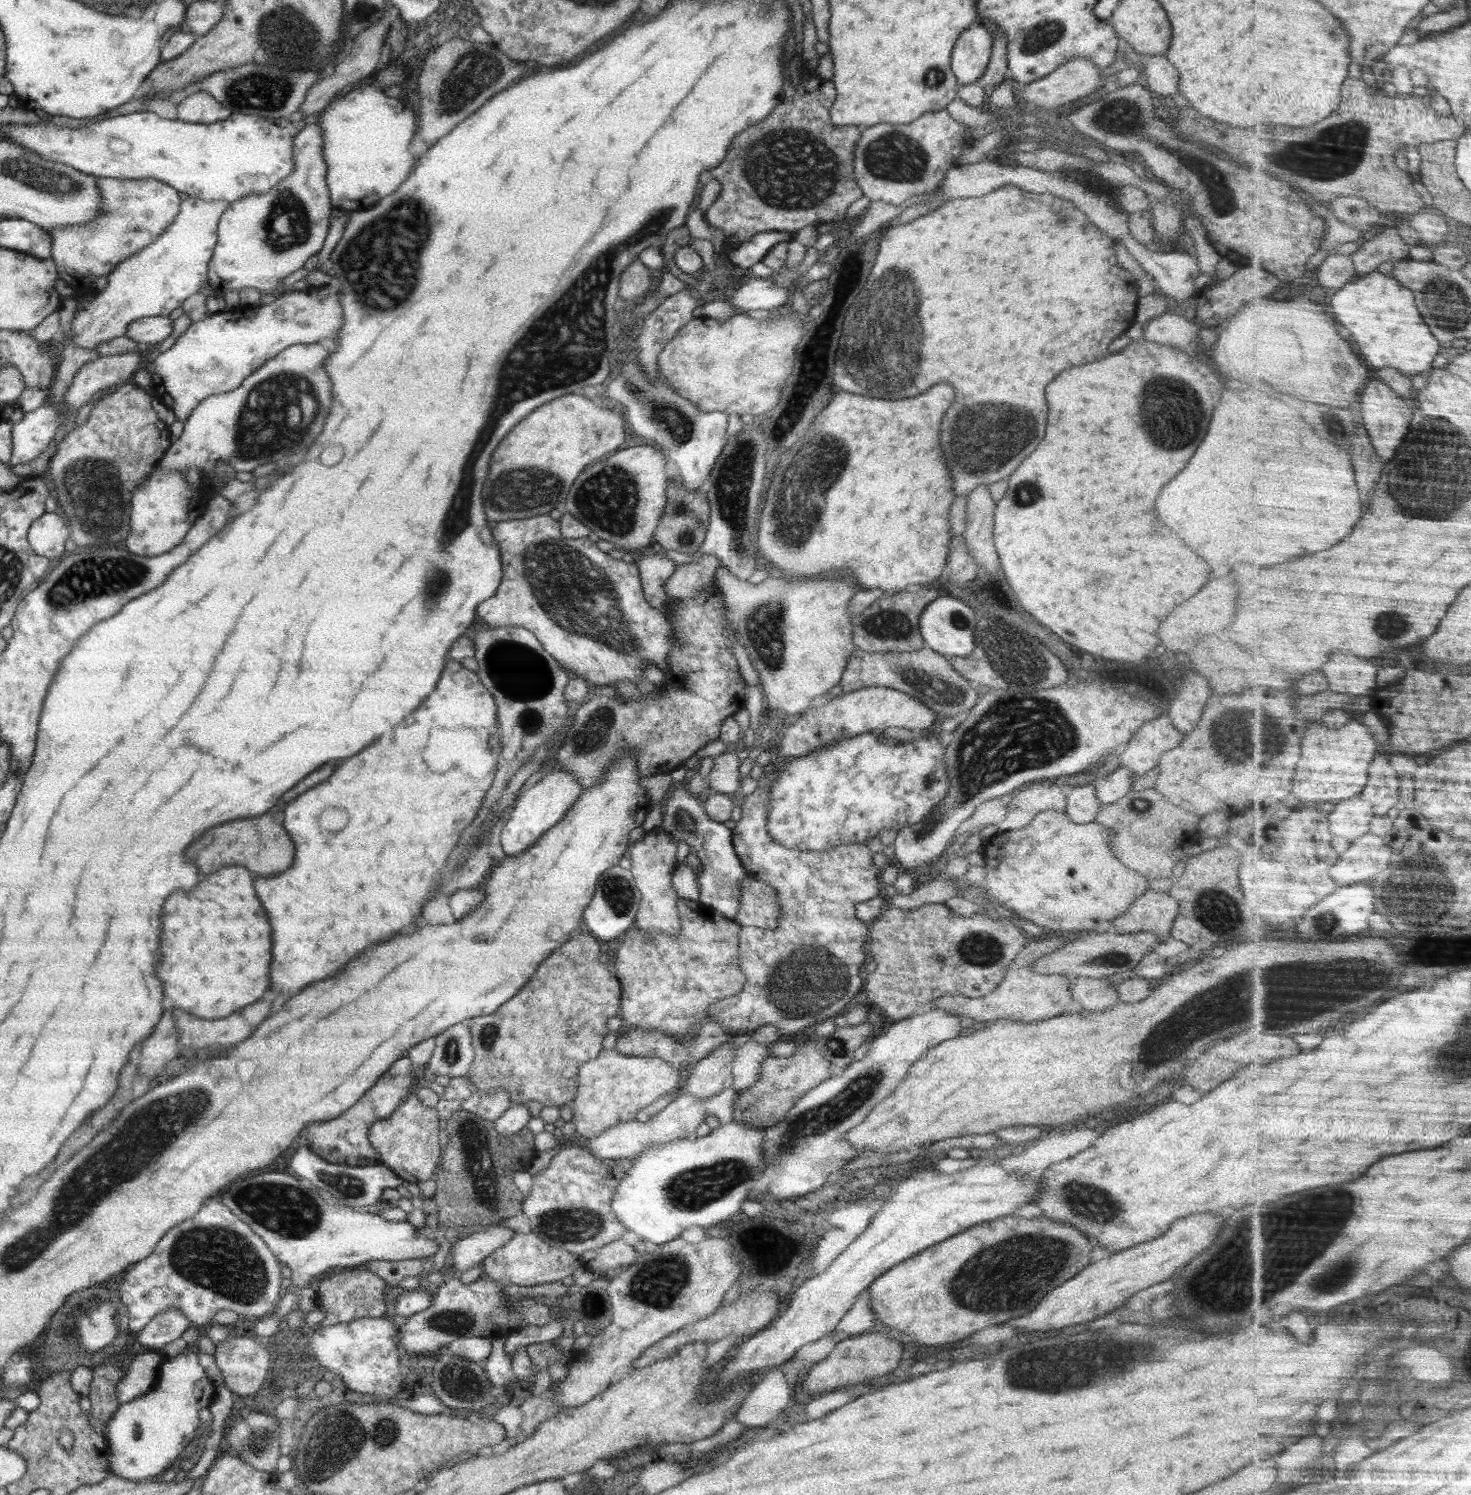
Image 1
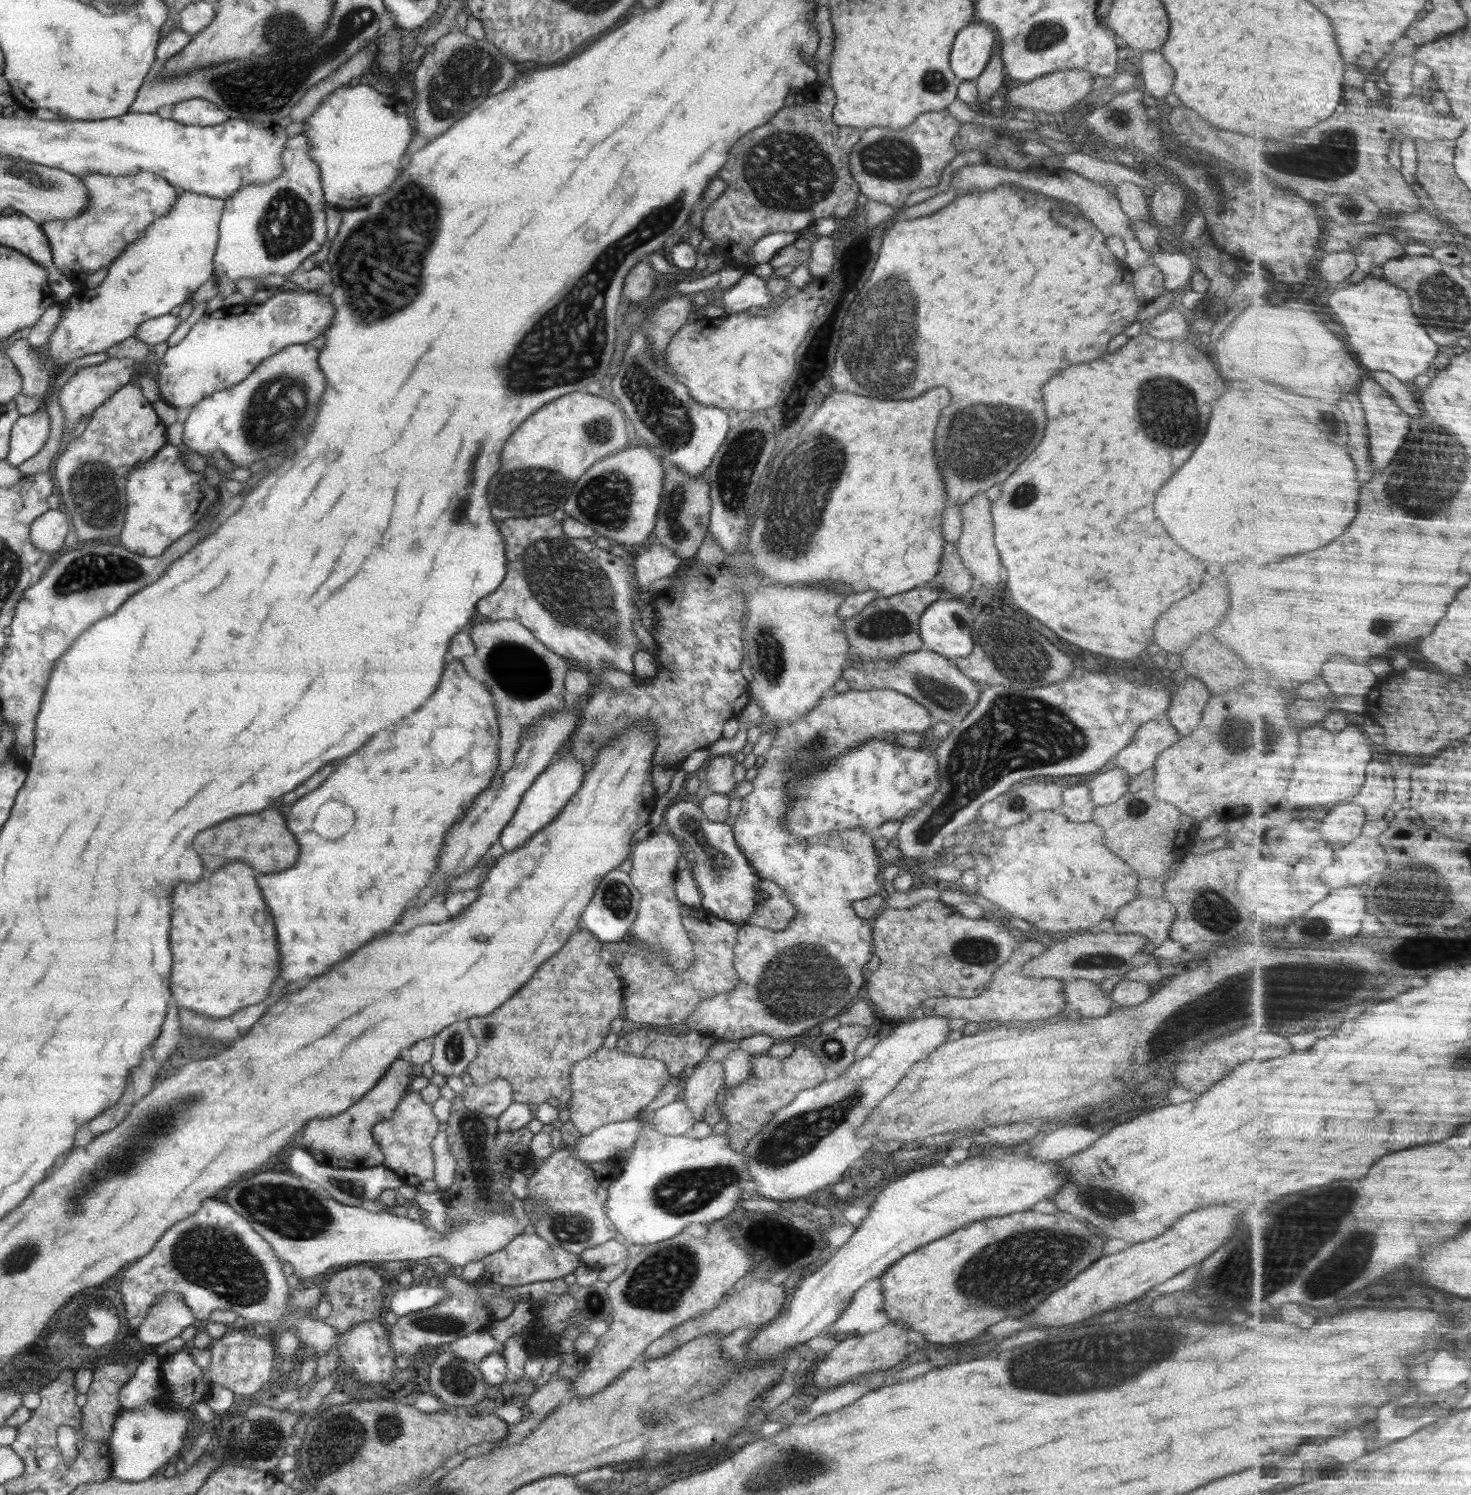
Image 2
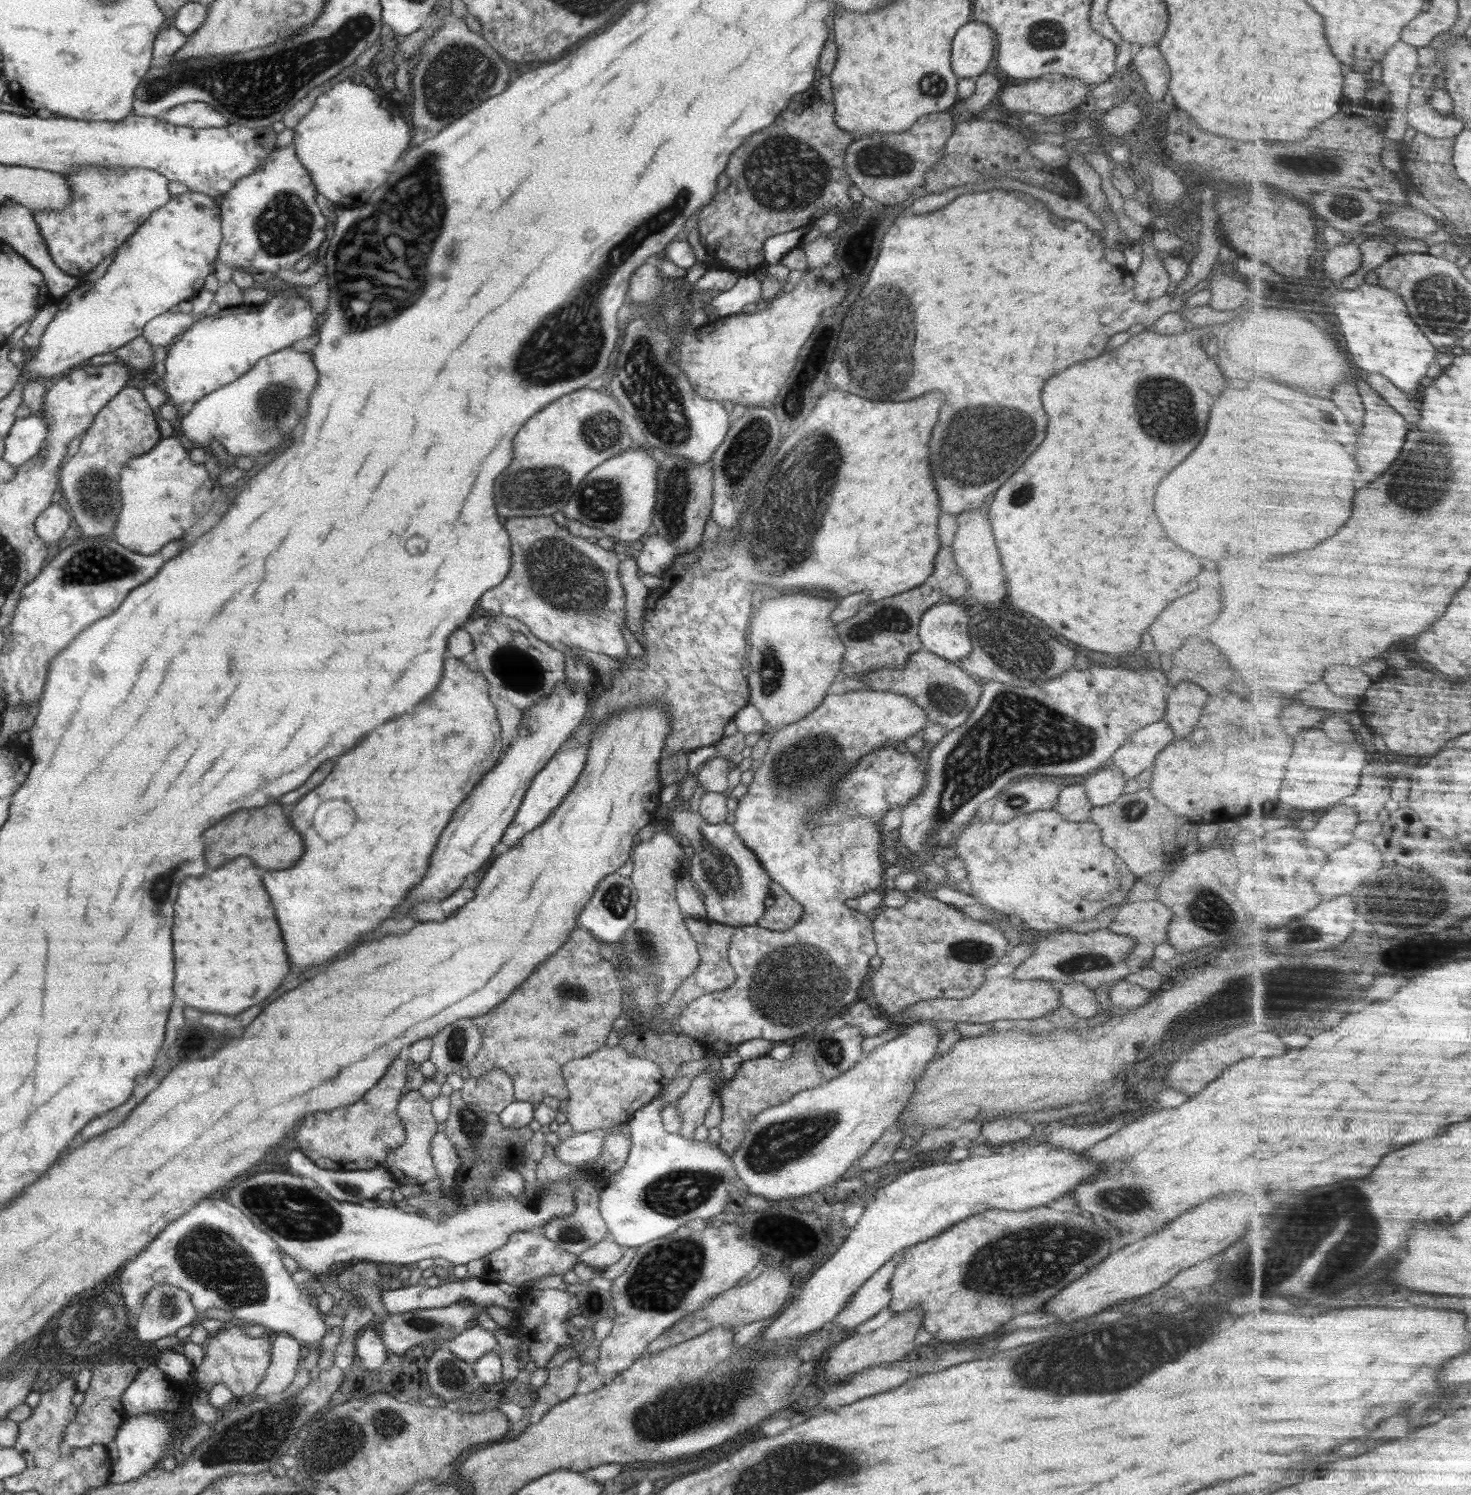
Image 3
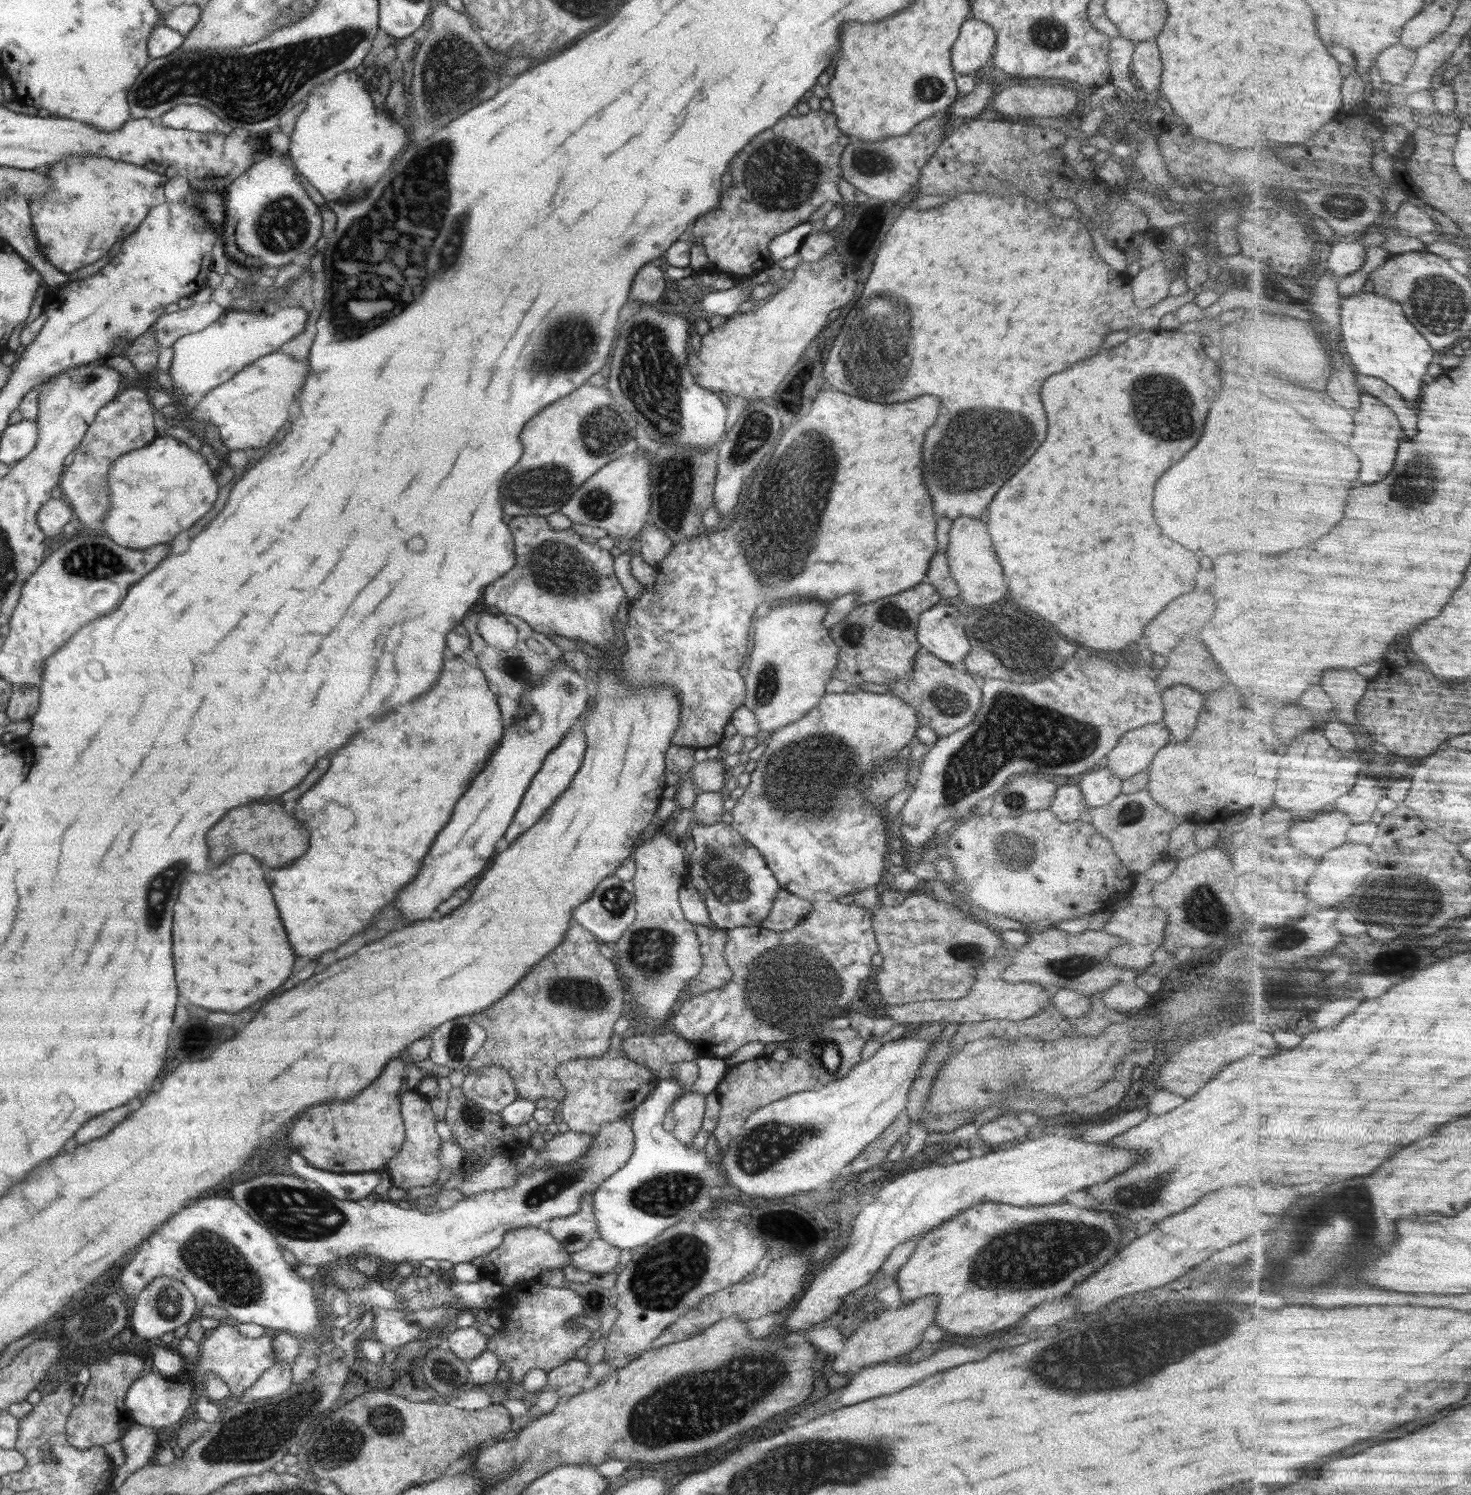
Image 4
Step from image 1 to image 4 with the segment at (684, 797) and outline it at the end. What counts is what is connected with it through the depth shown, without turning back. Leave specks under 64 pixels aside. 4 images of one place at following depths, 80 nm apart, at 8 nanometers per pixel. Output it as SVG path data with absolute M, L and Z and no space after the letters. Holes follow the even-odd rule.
M693 821L690 827L695 849L688 856L689 878L701 895L710 914L710 921L718 929L733 929L737 926L760 926L770 914L776 894L781 890L773 872L765 863L764 857L742 835L729 824L719 823L705 825Z

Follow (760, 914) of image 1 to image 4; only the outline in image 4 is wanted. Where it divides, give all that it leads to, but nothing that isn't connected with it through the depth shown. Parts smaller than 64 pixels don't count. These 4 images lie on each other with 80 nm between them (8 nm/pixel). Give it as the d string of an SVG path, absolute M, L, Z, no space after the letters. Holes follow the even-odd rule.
M778 890L774 906L766 920L762 922L764 928L776 932L784 932L793 929L810 913L812 903L802 899L786 890Z

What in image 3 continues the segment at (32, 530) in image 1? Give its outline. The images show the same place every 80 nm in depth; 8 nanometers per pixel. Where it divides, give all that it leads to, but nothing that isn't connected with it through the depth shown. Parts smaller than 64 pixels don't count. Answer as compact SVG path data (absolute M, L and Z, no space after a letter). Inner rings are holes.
M64 502L51 503L35 520L35 531L44 544L56 544L74 520Z

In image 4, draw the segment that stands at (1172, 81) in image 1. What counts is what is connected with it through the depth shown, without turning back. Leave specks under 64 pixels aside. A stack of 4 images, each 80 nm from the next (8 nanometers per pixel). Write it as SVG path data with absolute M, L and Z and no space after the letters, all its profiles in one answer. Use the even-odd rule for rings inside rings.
M1144 40L1135 46L1131 71L1142 86L1142 95L1160 91L1162 76L1162 60L1157 41Z

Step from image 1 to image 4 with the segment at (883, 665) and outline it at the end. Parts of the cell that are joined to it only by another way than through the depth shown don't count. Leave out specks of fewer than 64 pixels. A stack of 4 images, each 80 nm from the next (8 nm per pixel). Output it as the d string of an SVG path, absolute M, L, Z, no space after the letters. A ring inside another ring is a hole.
M925 651L916 653L913 665L914 676L910 680L892 680L888 685L894 695L914 707L920 716L920 726L928 725L940 738L970 724L982 702L982 691L971 673L958 670Z

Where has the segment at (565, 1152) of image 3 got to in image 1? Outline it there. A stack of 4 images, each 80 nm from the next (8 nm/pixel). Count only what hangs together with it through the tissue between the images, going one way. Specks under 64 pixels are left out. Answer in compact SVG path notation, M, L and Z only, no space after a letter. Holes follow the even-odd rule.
M732 1087L726 1088L712 1098L699 1099L688 1092L680 1090L664 1109L652 1116L646 1123L637 1119L628 1122L617 1122L614 1126L603 1130L600 1136L588 1138L586 1149L599 1159L630 1159L633 1161L647 1146L666 1144L677 1138L693 1138L699 1126L705 1122L708 1115L715 1116L722 1124L733 1120L734 1099L737 1095Z

